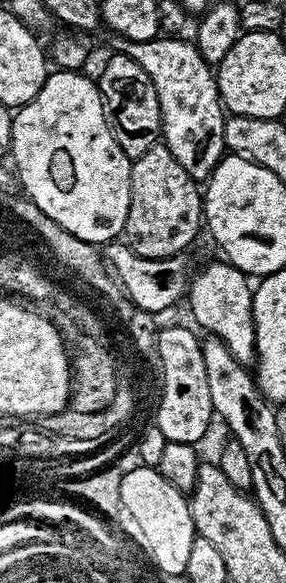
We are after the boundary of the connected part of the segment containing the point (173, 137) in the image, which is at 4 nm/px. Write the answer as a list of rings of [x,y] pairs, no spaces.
[[[114,33],[107,38],[114,54],[128,55],[130,59],[137,61],[137,65],[141,65],[141,69],[145,69],[145,73],[149,73],[149,81],[153,81],[153,89],[157,89],[157,101],[163,114],[162,142],[166,143],[169,153],[177,157],[177,162],[185,169],[185,173],[189,173],[189,177],[196,181],[206,181],[224,157],[227,124],[225,108],[219,98],[219,81],[212,64],[205,61],[205,57],[190,38],[160,37],[145,42],[131,42]]]

